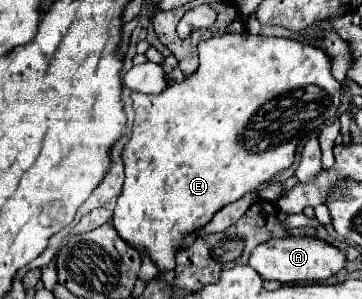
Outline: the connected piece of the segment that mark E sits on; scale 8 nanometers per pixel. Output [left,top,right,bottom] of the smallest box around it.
[113,35,341,273]

